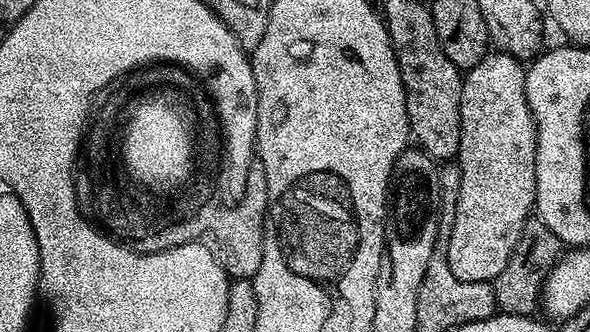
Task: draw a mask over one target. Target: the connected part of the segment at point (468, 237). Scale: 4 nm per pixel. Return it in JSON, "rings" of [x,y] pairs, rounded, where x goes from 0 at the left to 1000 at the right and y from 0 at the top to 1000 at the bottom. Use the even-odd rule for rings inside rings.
{"rings":[[[836,151],[785,229],[781,256],[780,566],[769,581],[773,639],[759,684],[759,795],[776,846],[834,852],[858,810],[871,738],[903,645],[908,605],[908,367],[892,304],[892,202],[859,154]]]}

